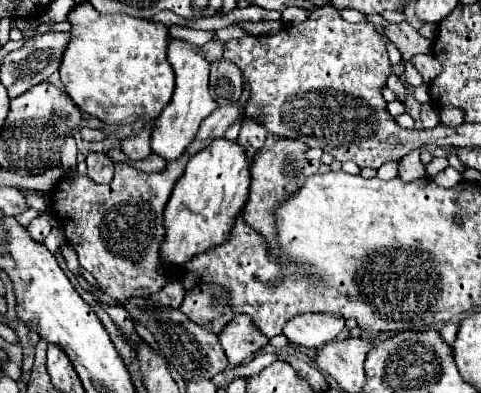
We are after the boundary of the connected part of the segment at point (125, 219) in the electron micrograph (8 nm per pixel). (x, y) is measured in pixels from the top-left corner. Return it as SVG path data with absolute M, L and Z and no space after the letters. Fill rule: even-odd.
M238 103L218 107L206 117L180 161L170 161L164 171L142 173L128 163L116 163L116 173L110 185L98 185L90 177L76 175L74 181L62 179L52 189L52 207L64 227L66 241L76 249L80 267L90 271L100 287L114 299L130 299L158 293L168 281L160 261L160 243L164 239L162 213L176 181L184 175L184 165L192 153L204 149L212 137L222 137L224 131L244 115Z

